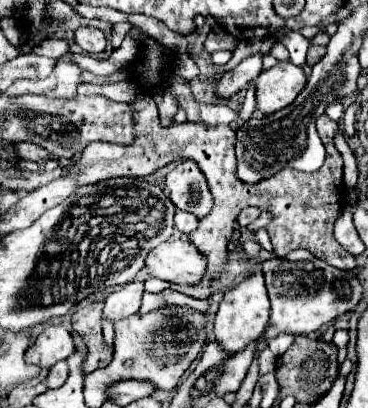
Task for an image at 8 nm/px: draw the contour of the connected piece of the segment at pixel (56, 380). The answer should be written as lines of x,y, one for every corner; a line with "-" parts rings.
59,361
51,371
49,371
49,377
45,379
45,385
47,389
59,389
65,381
67,381
67,361

